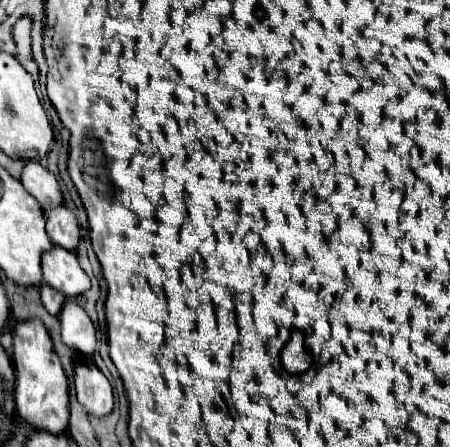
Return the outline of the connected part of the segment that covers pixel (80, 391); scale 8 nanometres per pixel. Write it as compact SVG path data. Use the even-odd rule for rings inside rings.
M83 359L75 363L75 389L79 403L91 415L105 417L113 411L115 405L113 387L91 359Z

